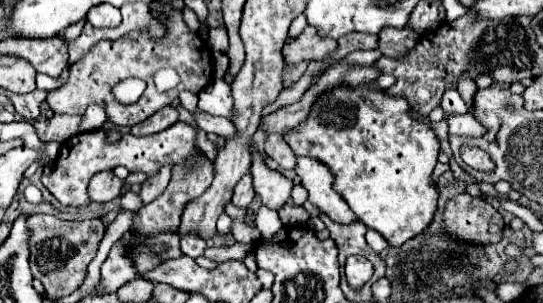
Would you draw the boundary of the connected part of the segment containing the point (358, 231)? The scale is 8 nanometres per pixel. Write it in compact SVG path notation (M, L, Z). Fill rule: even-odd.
M320 214L322 222L326 224L326 228L330 230L330 238L336 242L338 250L340 250L340 266L344 266L346 258L350 254L364 254L376 268L374 276L372 276L372 282L376 282L378 278L384 276L384 260L366 244L364 240L364 234L366 234L366 226L362 222L356 222L356 224L336 224L334 220L330 220L326 214Z

